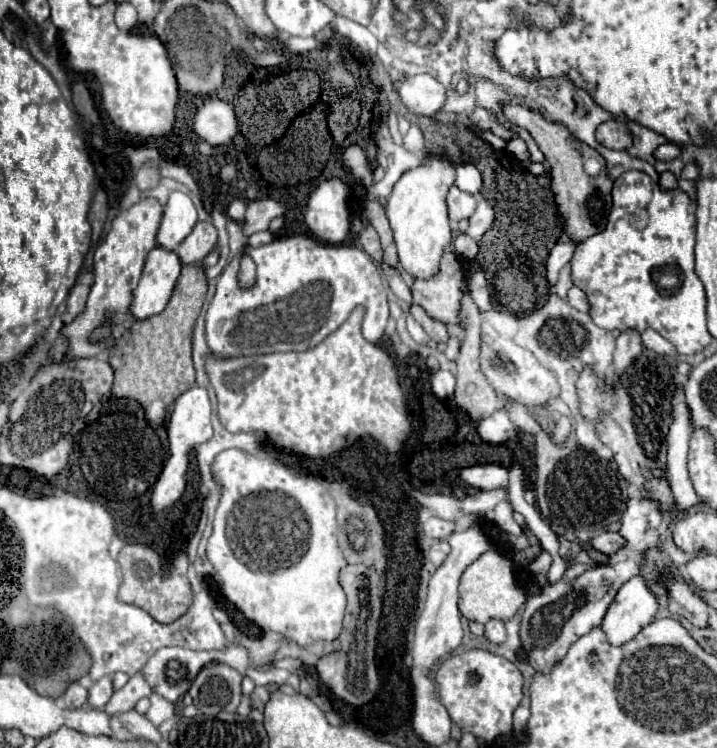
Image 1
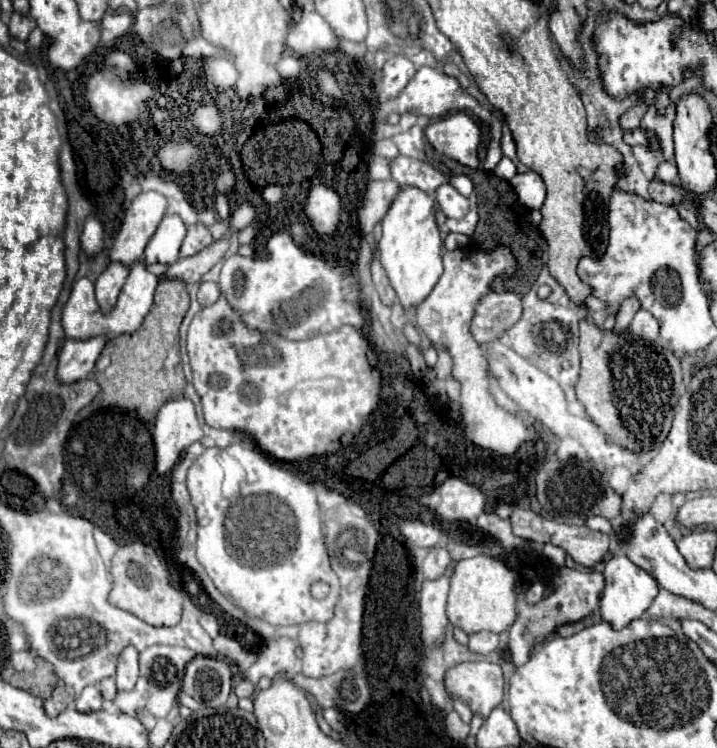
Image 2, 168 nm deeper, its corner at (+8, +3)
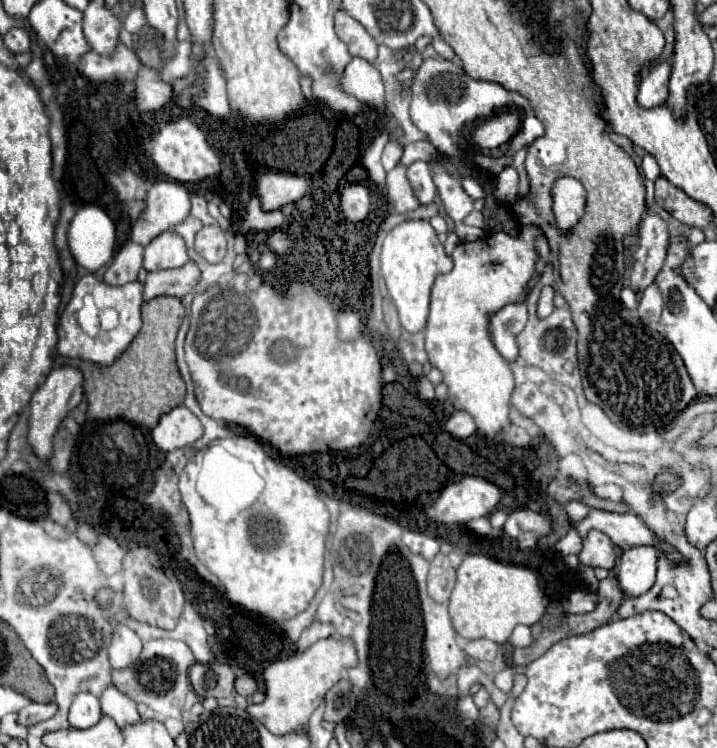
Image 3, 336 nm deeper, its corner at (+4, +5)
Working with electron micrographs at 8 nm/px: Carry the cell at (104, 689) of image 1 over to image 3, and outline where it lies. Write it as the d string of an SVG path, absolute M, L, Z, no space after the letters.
M80 693L76 695L76 699L72 701L70 713L68 713L68 723L74 729L88 729L92 725L96 725L102 717L100 711L100 701L94 695L88 693Z

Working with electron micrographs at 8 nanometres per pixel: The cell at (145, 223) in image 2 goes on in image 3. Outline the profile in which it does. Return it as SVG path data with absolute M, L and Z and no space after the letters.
M156 181L148 189L146 211L132 229L132 241L148 245L154 237L186 221L190 215L190 195L174 181Z

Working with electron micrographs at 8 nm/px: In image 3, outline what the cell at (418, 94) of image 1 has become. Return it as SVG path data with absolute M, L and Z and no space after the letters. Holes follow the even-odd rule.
M432 57L432 59L424 59L422 65L418 67L414 81L410 85L410 119L414 121L414 125L426 133L428 141L436 147L436 151L444 157L470 157L474 163L478 163L482 169L486 169L492 175L498 175L502 169L512 165L512 157L522 149L528 147L534 139L544 135L544 127L542 123L536 119L536 115L532 113L528 101L512 91L506 91L504 87L496 85L496 83L486 83L486 81L476 81L472 77L468 77L460 65L460 61L452 61L452 59L442 59L442 57ZM516 107L520 111L522 117L522 129L510 139L508 143L508 151L506 155L492 159L486 157L482 153L464 153L464 145L462 145L462 127L476 121L476 119L484 119L484 117L494 117L498 111L502 109L510 109Z

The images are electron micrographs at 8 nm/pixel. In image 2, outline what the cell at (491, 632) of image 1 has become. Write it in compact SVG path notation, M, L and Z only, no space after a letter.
M478 631L478 633L470 635L468 647L470 647L474 653L488 655L488 653L492 653L492 651L498 647L498 635L492 633L492 631Z

